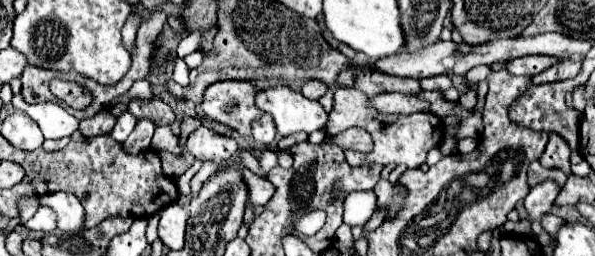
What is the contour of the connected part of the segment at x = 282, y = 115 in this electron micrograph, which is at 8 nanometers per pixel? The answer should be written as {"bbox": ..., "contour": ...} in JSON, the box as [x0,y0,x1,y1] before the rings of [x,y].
{"bbox":[255,83,327,137],"contour":[[[285,83],[257,91],[255,105],[273,115],[281,137],[295,131],[313,133],[313,129],[327,127],[327,113],[321,103],[307,99],[301,91],[293,91]]]}

